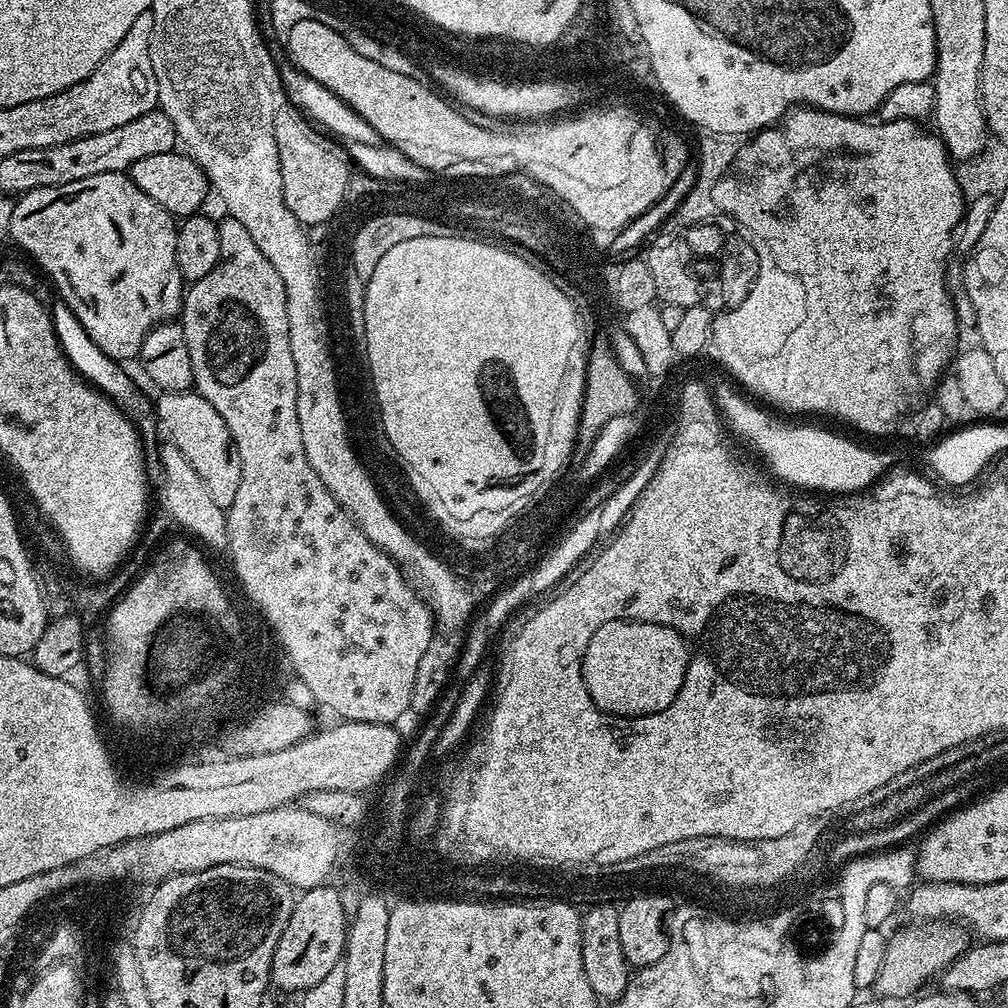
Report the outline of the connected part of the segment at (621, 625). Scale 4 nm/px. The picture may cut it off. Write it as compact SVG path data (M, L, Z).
M612 620L612 624L598 624L587 636L586 644L579 650L580 664L582 664L582 678L584 678L584 690L590 693L592 701L598 702L598 708L594 710L610 716L614 710L622 712L626 716L640 716L642 712L656 712L656 710L668 710L674 700L683 695L683 687L688 681L688 650L686 644L680 642L680 632L670 632L658 626L650 626L646 622L622 622Z

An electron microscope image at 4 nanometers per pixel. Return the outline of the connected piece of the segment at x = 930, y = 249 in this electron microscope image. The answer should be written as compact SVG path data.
M800 106L781 116L775 124L760 129L752 136L750 146L742 149L732 176L728 176L728 180L723 180L720 188L716 188L716 200L720 200L723 207L735 209L735 213L742 217L748 227L760 230L756 236L768 244L772 264L764 264L765 276L761 286L753 292L752 300L748 300L748 304L744 304L744 308L739 308L737 312L726 314L721 311L724 320L713 319L712 327L716 329L716 344L720 344L720 352L724 352L720 364L728 369L727 375L757 401L762 402L768 396L764 404L784 414L825 412L864 432L884 432L891 424L892 427L899 425L901 419L927 397L924 395L927 392L929 395L935 389L945 375L944 367L947 364L949 367L957 355L956 308L948 293L944 259L948 256L948 248L950 252L953 247L954 233L964 216L966 197L960 190L953 161L939 135L931 131L923 132L920 129L923 127L914 120L868 123L872 122L864 118L822 112L811 106Z

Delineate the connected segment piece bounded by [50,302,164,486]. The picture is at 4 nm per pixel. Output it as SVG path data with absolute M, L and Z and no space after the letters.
M56 302L56 305L51 305L50 315L52 318L52 327L56 330L56 338L60 341L60 348L64 351L68 361L72 363L73 368L92 385L93 388L104 393L117 408L123 412L124 417L128 419L140 434L140 443L144 446L144 469L148 475L149 485L160 486L164 483L164 471L162 470L162 462L160 461L160 449L158 447L158 439L156 440L156 432L158 433L158 421L156 419L156 405L153 397L147 396L146 393L140 392L140 388L134 381L128 377L127 367L121 366L117 361L111 360L102 350L98 350L98 346L86 334L86 330L82 326L82 322L78 322L76 315L68 309L67 304Z

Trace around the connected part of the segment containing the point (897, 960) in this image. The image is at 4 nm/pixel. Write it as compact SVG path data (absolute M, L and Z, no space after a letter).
M934 920L912 927L916 928L904 928L888 936L886 958L882 958L882 970L878 970L874 985L875 995L885 1001L904 1002L915 997L931 976L932 979L939 977L940 973L948 969L948 965L953 964L970 947L970 933L959 922Z

